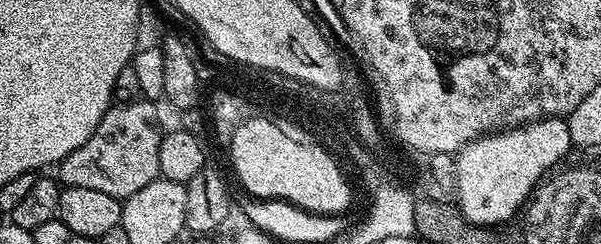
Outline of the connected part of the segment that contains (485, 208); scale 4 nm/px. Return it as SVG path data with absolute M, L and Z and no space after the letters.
M547 116L544 120L505 132L493 132L469 142L455 156L458 210L469 223L486 226L505 223L519 207L518 212L528 203L540 181L572 148L567 120L557 116Z

